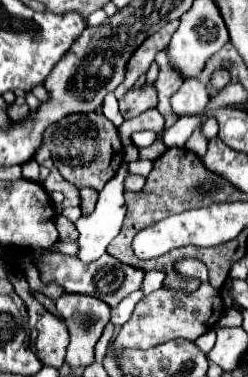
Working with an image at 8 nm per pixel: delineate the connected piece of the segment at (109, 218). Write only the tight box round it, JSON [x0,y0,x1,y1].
[74,164,128,258]

